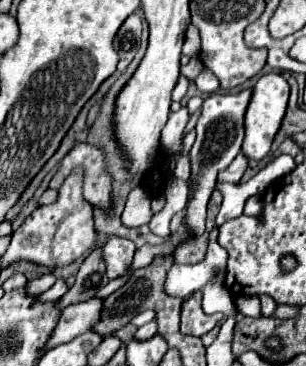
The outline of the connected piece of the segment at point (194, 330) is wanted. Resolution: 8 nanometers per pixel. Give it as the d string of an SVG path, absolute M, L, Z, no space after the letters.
M201 292L191 294L191 296L183 302L183 310L181 310L181 332L183 332L183 334L203 336L203 334L209 332L211 328L215 328L221 320L223 320L223 314L207 316L207 314L201 310Z

